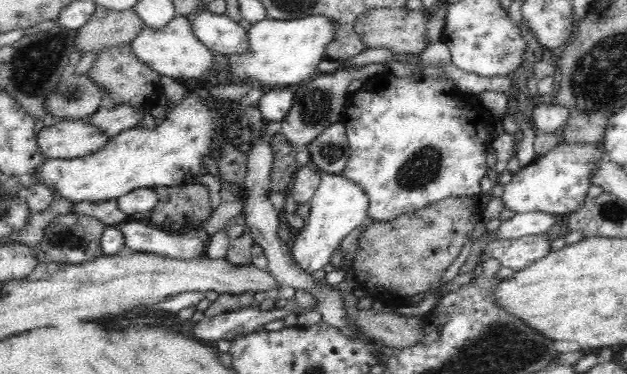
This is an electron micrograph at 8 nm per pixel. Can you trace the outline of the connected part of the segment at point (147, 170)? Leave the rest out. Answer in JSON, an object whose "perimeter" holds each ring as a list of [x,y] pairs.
{"perimeter":[[[198,98],[183,100],[176,110],[170,110],[172,114],[166,114],[166,124],[148,130],[136,130],[136,126],[123,130],[86,156],[46,159],[32,173],[33,178],[36,183],[72,204],[102,204],[140,188],[170,190],[179,189],[188,182],[191,184],[192,178],[200,176],[198,172],[204,172],[200,168],[200,158],[208,154],[208,146],[218,134],[216,124],[222,124],[224,120],[224,114],[206,110],[206,106],[198,102]]]}

